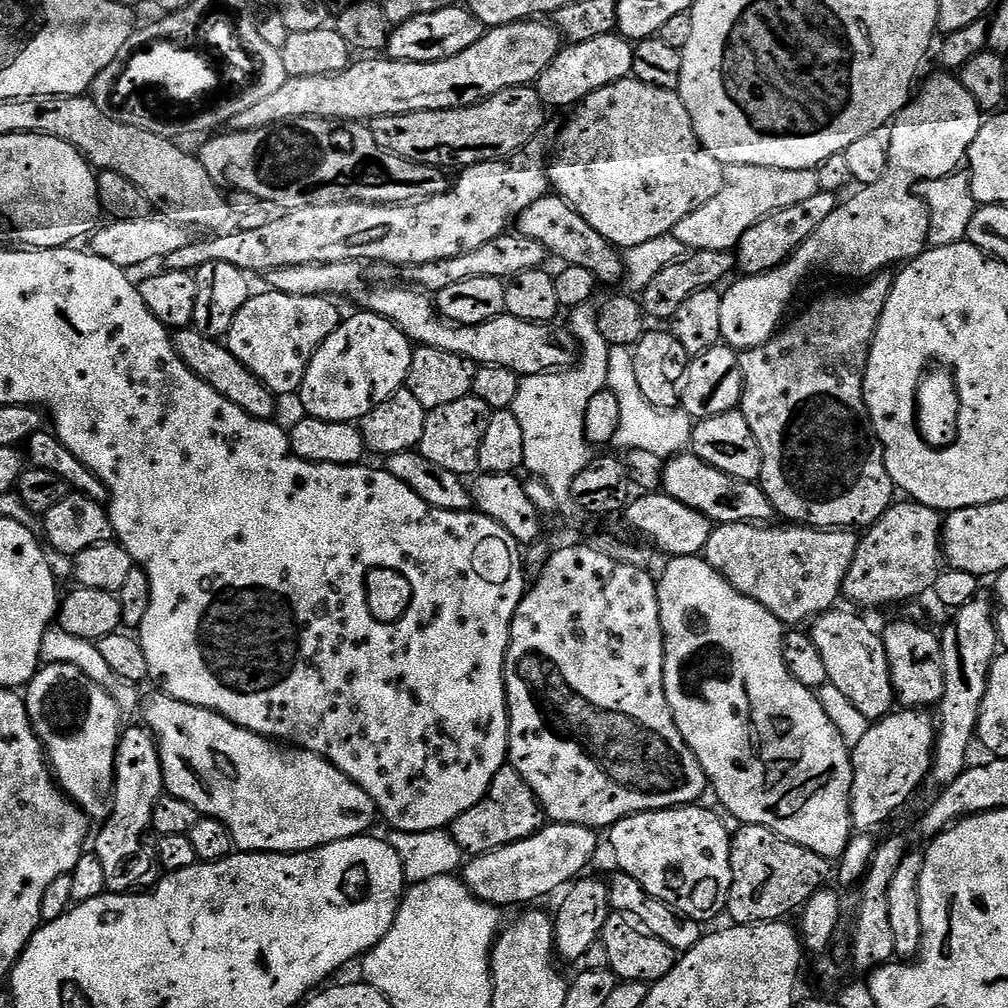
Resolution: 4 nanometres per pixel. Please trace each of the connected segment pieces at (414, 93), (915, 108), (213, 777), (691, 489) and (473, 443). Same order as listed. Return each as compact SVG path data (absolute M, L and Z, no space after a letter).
M529 18L488 28L470 50L462 50L462 54L438 62L360 58L362 60L349 63L348 69L338 74L310 78L289 76L273 95L235 115L230 122L231 131L262 130L303 116L370 122L394 114L469 108L507 88L535 85L542 70L554 62L562 47L559 30L544 22L540 18Z
M944 75L948 76L932 76L924 85L921 83L912 99L892 121L890 125L892 133L887 133L886 136L888 141L886 174L881 180L863 185L859 189L860 193L850 197L845 204L844 201L837 203L834 214L830 214L830 218L826 218L822 226L815 228L784 264L779 264L777 268L766 274L744 276L739 278L740 280L733 279L723 289L720 297L722 340L727 347L733 350L743 350L762 346L769 338L776 335L785 319L784 311L787 310L788 303L795 298L800 283L811 272L829 272L832 276L845 276L848 280L864 282L879 272L891 269L893 267L891 264L896 264L895 266L907 264L929 247L931 216L922 198L915 195L915 186L923 180L942 178L957 171L967 161L968 151L974 138L978 138L978 130L982 123L982 113L978 102L970 98L966 86L962 86L962 82L955 75Z
M159 690L153 692L153 696L146 697L145 695L142 700L142 708L144 704L145 720L143 720L143 723L146 725L148 731L152 733L156 742L156 747L160 753L160 769L164 775L164 787L167 795L173 796L174 798L182 798L182 802L190 802L190 806L194 806L198 809L201 816L213 816L221 820L230 830L230 834L234 834L234 842L239 851L312 852L315 848L321 848L322 846L333 844L339 840L365 835L365 833L371 829L368 827L370 827L375 820L378 820L376 803L372 801L370 794L366 794L366 790L362 790L362 786L358 786L349 776L342 774L342 770L335 768L326 758L322 758L313 752L306 752L304 749L295 746L281 747L279 743L273 742L269 737L260 736L256 732L238 727L237 724L230 722L222 714L211 712L202 706L187 704Z
M685 450L678 456L671 457L664 466L664 483L662 491L670 498L678 498L682 506L706 514L713 525L718 524L754 524L773 519L770 498L760 489L759 483L751 480L739 480L730 474L722 474L714 466L702 462L702 458Z
M473 395L458 398L446 406L431 409L426 418L426 427L422 429L422 442L418 451L422 454L422 458L434 462L434 466L442 466L450 470L450 474L458 474L462 478L475 477L480 472L478 450L482 450L482 437L486 434L486 426L490 426L492 414L493 409L488 408L486 402L482 402L482 398Z

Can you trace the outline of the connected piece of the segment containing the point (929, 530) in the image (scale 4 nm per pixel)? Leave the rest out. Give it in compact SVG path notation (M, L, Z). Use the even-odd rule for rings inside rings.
M905 499L903 503L893 503L886 514L882 514L882 518L860 536L854 562L850 562L850 570L846 570L846 578L842 582L842 596L845 601L853 600L864 608L884 608L887 604L900 604L903 600L912 600L923 592L931 593L935 589L936 580L945 563L941 513L925 504L918 504L915 500Z

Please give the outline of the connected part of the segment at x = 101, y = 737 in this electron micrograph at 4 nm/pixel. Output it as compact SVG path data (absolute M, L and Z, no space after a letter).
M44 664L26 685L23 697L32 728L44 743L56 783L89 818L103 821L112 803L116 747L122 731L122 713L112 693L86 678L78 666Z

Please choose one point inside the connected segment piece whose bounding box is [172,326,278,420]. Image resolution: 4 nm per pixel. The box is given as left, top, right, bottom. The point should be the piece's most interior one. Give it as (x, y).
(205, 356)

